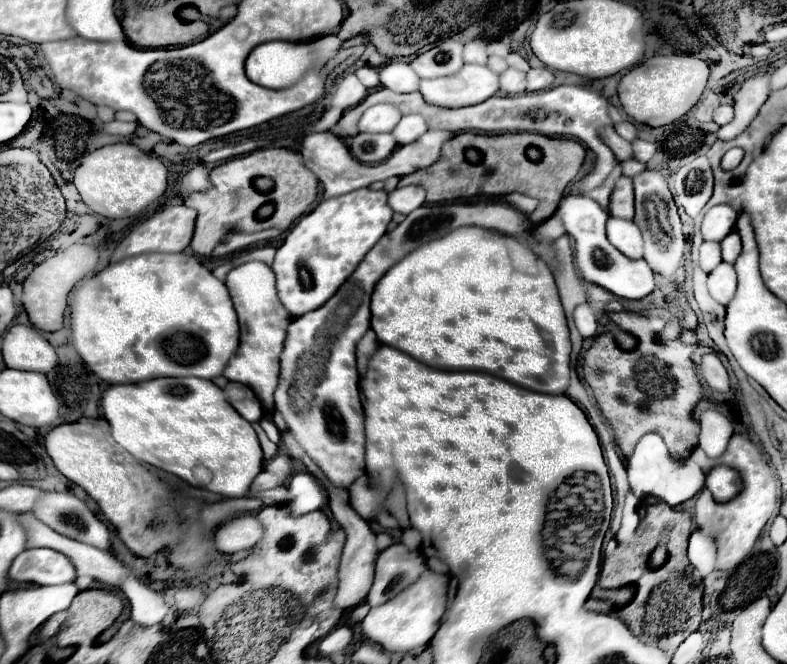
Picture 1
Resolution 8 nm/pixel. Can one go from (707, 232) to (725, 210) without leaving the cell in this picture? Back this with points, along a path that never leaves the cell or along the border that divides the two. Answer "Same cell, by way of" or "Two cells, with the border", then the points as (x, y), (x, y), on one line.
Same cell, by way of (719, 223)

